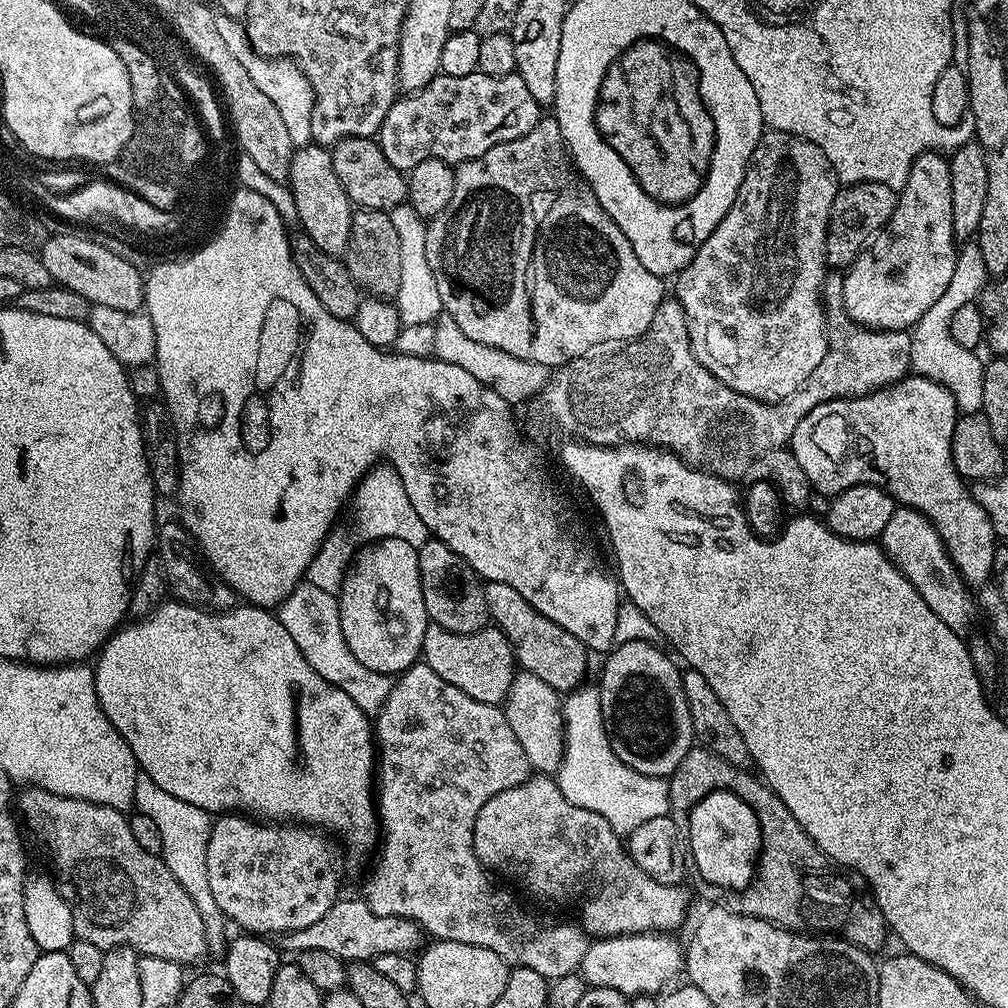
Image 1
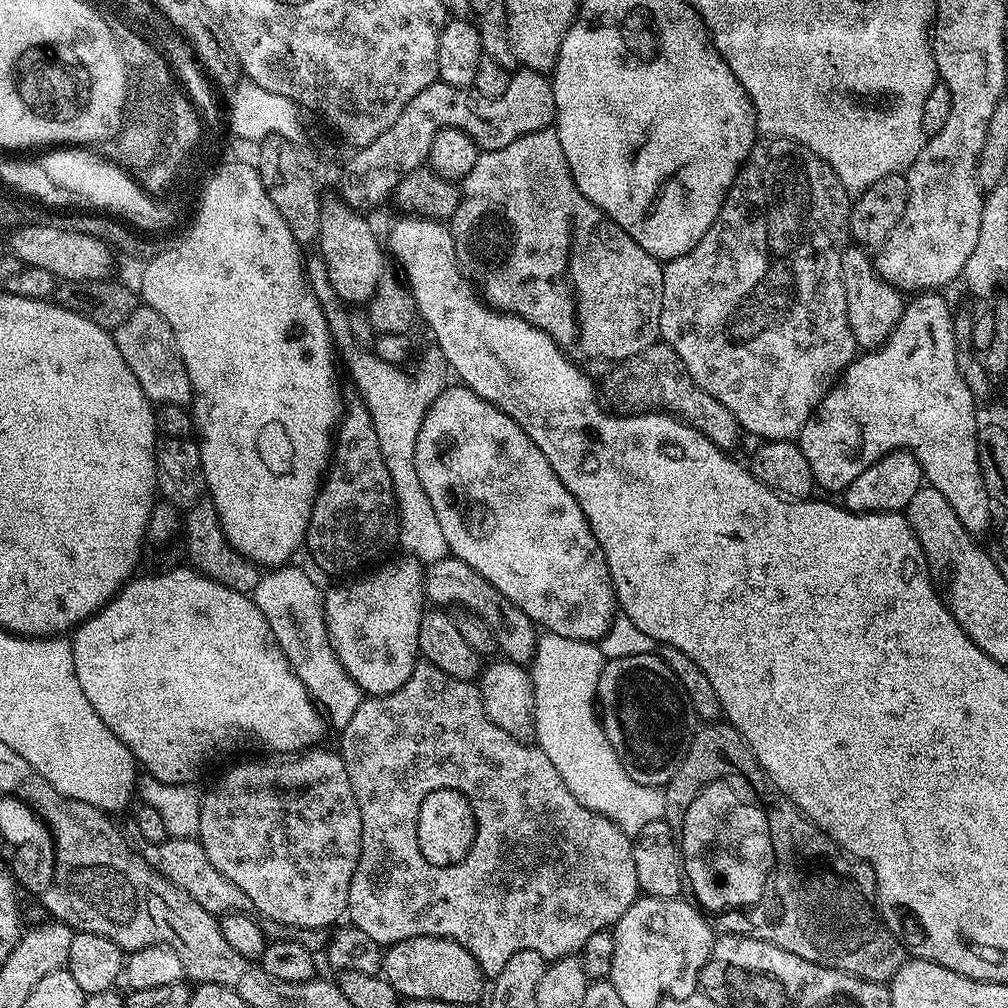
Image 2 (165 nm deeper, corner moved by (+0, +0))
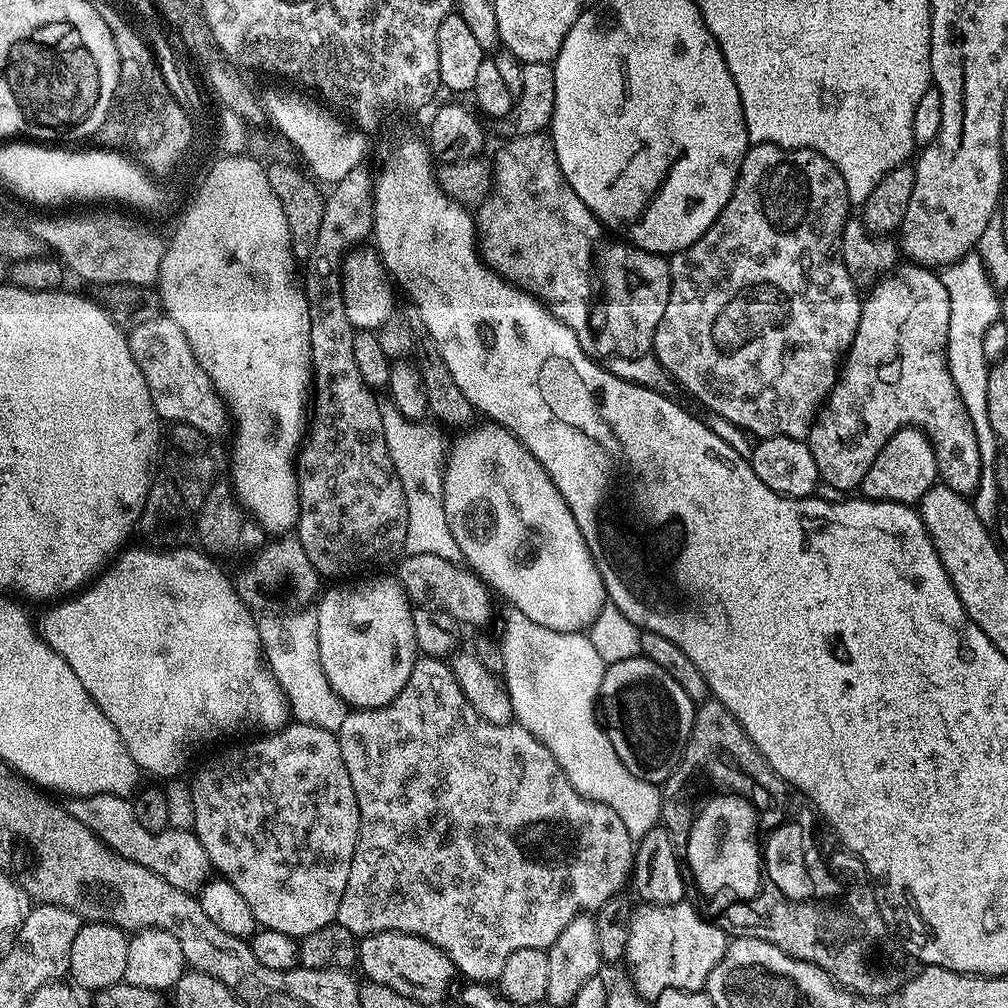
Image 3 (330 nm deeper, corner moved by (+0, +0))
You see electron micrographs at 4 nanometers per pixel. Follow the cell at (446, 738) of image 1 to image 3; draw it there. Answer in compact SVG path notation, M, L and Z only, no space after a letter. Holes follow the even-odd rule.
M421 655L406 678L406 686L392 701L381 708L362 708L349 711L338 733L342 762L346 762L346 774L350 774L350 786L354 786L354 798L358 798L360 833L354 850L354 862L350 862L350 878L346 882L346 894L338 902L335 923L346 926L358 938L371 932L405 932L421 936L438 947L450 958L457 973L472 982L496 982L506 966L506 958L514 950L542 948L547 950L562 934L562 930L577 914L586 914L601 908L611 897L621 891L634 870L634 841L622 826L622 818L610 810L610 806L587 800L566 778L562 766L550 750L538 738L534 738L519 724L495 724L486 722L466 702L466 694L454 678L451 667L443 659Z

